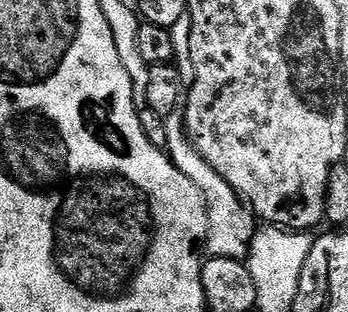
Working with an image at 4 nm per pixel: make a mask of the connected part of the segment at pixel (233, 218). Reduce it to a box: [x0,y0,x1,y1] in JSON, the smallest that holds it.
[166,113,254,260]

